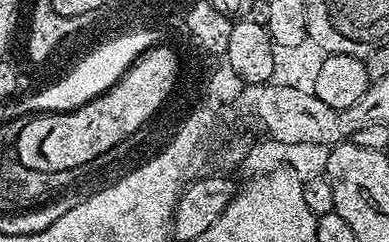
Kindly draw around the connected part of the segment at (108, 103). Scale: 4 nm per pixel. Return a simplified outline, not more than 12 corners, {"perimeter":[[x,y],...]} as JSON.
{"perimeter":[[173,47],[147,50],[74,111],[31,115],[17,162],[86,164],[141,133],[174,80]]}

